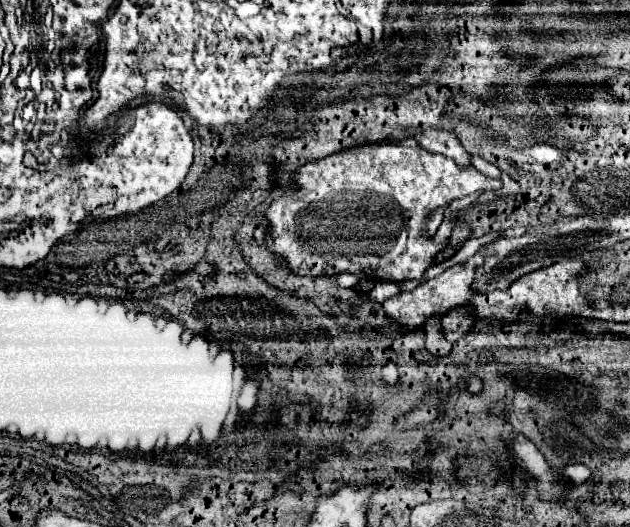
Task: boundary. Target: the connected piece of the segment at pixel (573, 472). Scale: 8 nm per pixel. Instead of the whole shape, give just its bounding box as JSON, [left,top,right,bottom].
[564,463,590,483]

